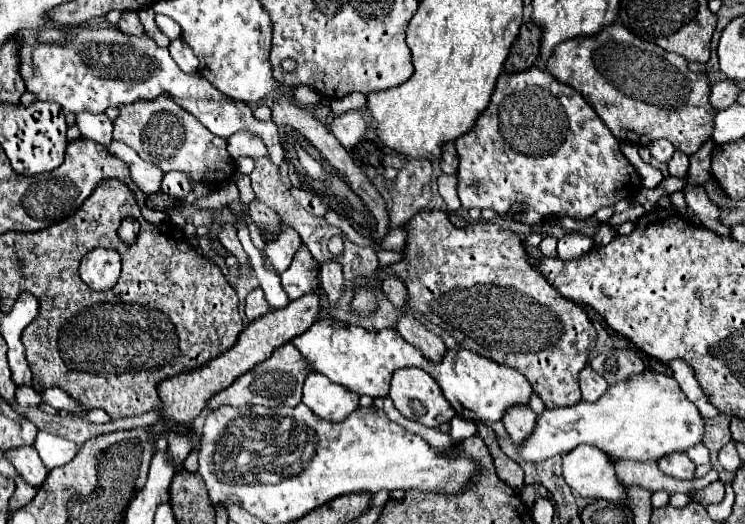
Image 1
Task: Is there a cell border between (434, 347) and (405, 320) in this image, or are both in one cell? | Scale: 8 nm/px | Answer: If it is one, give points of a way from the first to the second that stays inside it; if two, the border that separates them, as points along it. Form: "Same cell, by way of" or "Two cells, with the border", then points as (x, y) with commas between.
Same cell, by way of (434, 345)

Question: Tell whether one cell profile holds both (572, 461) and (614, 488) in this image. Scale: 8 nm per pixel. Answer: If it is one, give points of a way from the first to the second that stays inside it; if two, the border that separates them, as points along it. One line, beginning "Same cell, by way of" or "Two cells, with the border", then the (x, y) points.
Same cell, by way of (595, 472)

